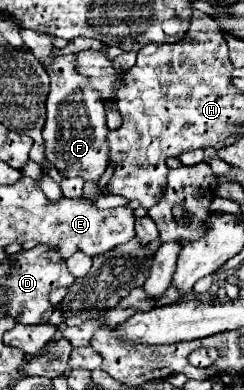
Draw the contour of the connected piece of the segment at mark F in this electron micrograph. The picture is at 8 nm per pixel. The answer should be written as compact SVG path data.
M73 55L55 57L47 67L51 77L51 91L47 97L47 123L43 127L47 159L65 177L81 177L85 183L97 183L109 165L105 105L97 91L89 87L89 81L75 73Z

